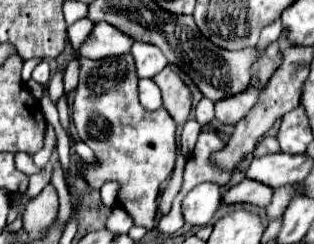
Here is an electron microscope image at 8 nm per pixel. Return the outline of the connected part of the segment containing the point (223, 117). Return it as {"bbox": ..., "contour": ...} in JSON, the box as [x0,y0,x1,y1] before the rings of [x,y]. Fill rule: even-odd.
{"bbox":[214,84,258,124],"contour":[[[250,84],[250,88],[246,88],[246,92],[242,92],[242,94],[228,96],[226,100],[218,100],[214,104],[216,118],[222,124],[236,124],[256,104],[256,98],[258,98],[258,90],[254,84]]]}

